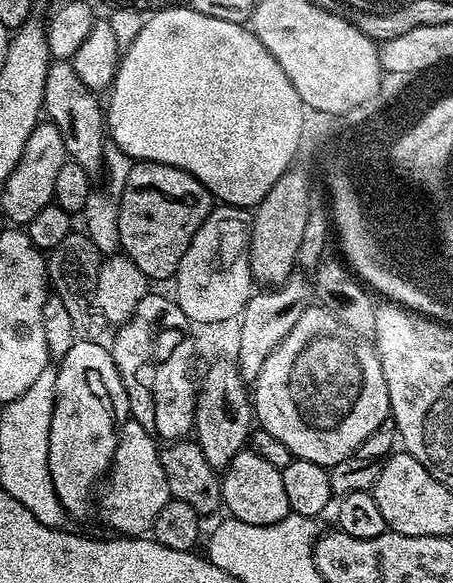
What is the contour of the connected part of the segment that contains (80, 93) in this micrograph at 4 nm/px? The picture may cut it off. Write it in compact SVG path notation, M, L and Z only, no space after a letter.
M54 60L48 68L48 76L44 80L44 114L49 121L57 126L60 136L64 136L64 148L67 155L84 172L92 176L103 173L104 159L108 149L108 131L103 103L98 103L99 95L88 89L76 76L73 61Z

